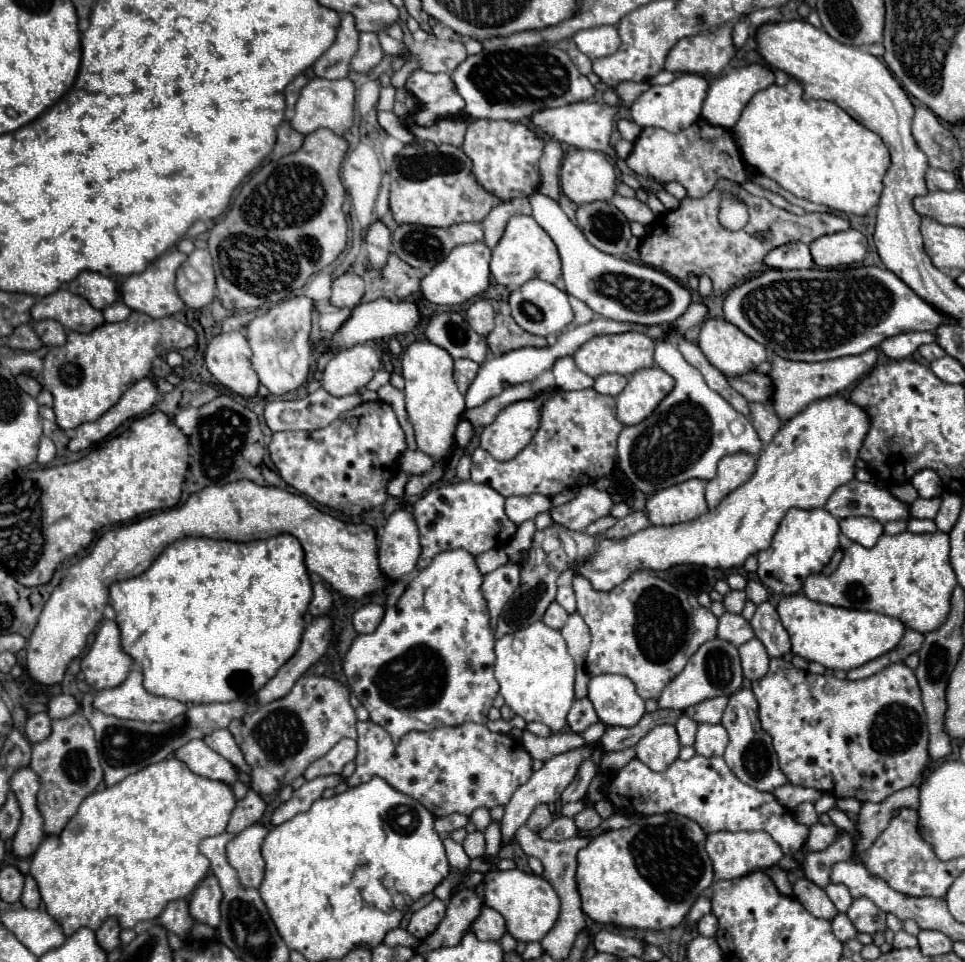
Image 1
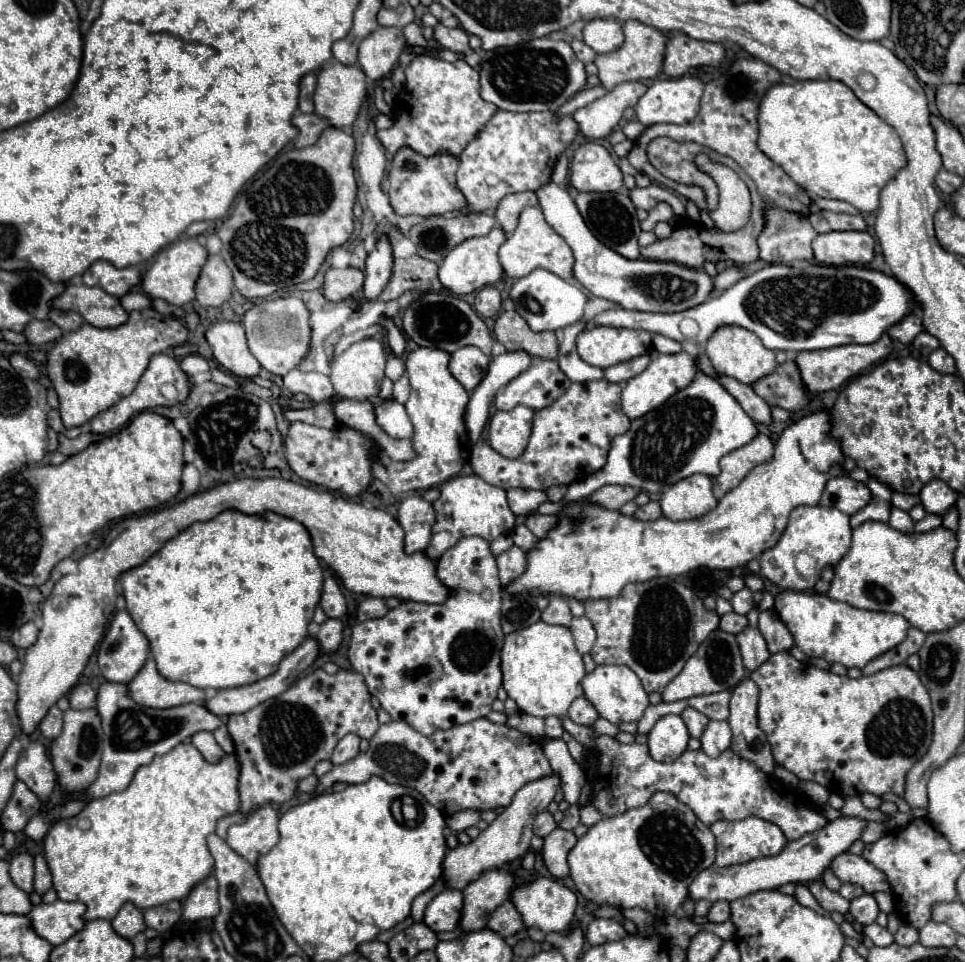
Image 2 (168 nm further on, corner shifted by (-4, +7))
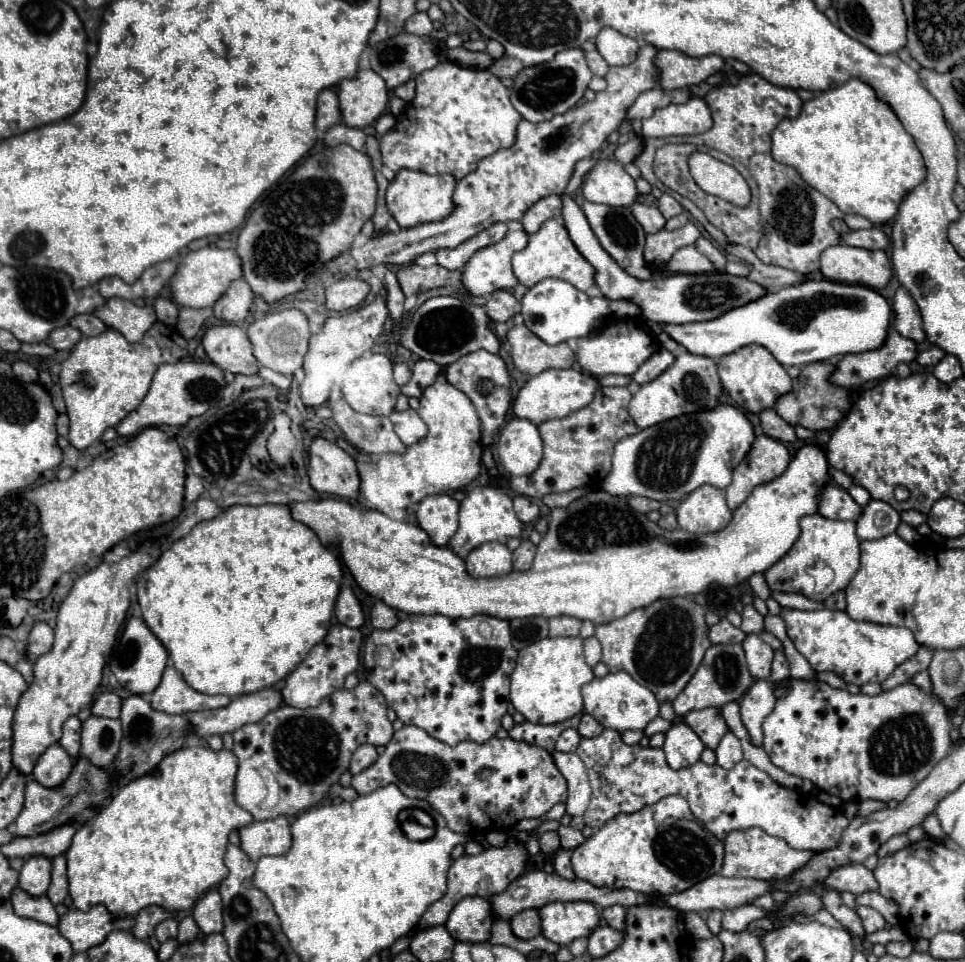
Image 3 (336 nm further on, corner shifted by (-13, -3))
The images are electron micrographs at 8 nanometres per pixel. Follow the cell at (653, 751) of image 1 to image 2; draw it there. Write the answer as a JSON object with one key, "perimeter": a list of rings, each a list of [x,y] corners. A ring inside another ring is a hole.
{"perimeter":[[[678,715],[662,717],[648,733],[648,749],[656,761],[676,761],[688,745],[688,729]]]}

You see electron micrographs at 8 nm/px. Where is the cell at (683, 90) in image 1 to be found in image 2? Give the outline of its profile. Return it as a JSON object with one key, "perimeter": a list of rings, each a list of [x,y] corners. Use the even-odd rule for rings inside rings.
{"perimeter":[[[682,75],[678,79],[670,79],[670,77],[668,79],[656,79],[646,89],[646,93],[640,97],[640,101],[636,103],[636,107],[634,107],[636,117],[644,127],[650,127],[656,123],[676,123],[676,125],[688,123],[698,113],[702,91],[704,91],[704,83],[692,75]]]}

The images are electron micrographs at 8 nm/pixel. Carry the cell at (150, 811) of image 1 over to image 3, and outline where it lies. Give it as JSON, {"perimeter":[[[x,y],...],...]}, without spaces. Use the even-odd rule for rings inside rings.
{"perimeter":[[[188,736],[180,749],[163,757],[157,771],[159,775],[141,775],[123,785],[97,817],[73,835],[73,843],[65,857],[69,895],[79,911],[89,911],[93,905],[101,903],[119,917],[137,915],[149,905],[159,905],[169,911],[185,911],[191,909],[205,891],[227,877],[223,857],[229,833],[253,823],[251,813],[241,809],[233,799],[237,773],[235,753],[227,749],[213,751],[197,737]]]}

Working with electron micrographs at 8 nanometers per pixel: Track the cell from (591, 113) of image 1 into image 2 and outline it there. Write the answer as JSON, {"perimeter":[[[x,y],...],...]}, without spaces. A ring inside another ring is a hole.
{"perimeter":[[[620,83],[604,97],[592,101],[590,105],[576,109],[572,119],[578,123],[578,131],[588,139],[604,139],[612,133],[612,129],[622,119],[626,107],[634,107],[638,99],[644,95],[644,83]]]}

